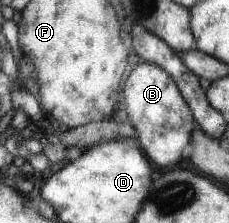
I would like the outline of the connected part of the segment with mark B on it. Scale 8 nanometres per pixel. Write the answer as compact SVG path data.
M137 63L124 83L124 105L128 122L138 131L138 138L148 159L162 169L180 161L182 149L190 143L193 134L194 117L190 104L183 98L172 76L156 63Z

